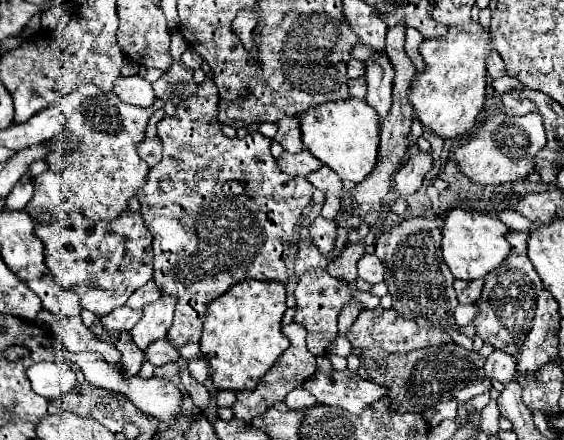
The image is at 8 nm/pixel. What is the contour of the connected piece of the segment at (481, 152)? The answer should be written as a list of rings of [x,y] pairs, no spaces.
[[[505,113],[489,115],[481,121],[477,135],[455,151],[455,159],[461,173],[479,185],[501,185],[527,175],[535,175],[535,153],[547,143],[541,117],[537,113],[527,113],[523,117],[509,117]]]

